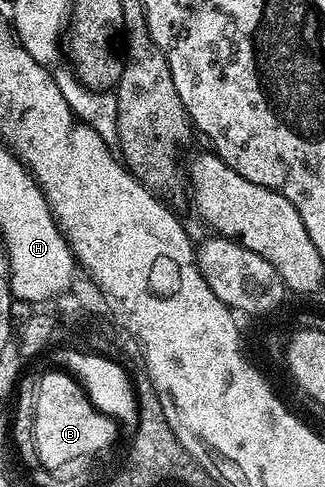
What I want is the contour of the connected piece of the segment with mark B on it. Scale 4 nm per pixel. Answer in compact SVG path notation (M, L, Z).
M66 370L57 372L44 371L41 375L41 388L38 391L36 410L36 448L40 468L55 470L65 462L76 460L86 455L98 457L98 452L103 452L115 440L115 435L120 435L119 424L106 414L99 412L97 406L90 401L82 385Z

